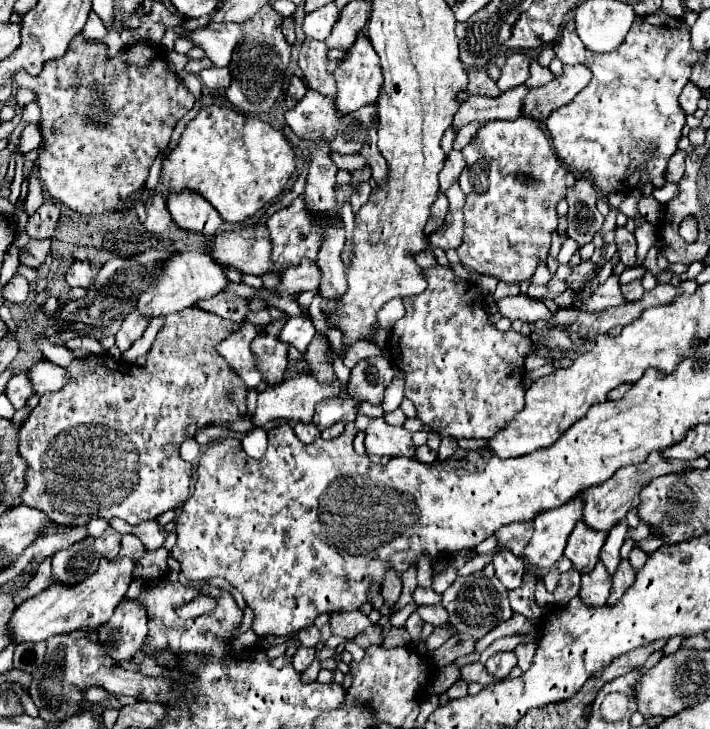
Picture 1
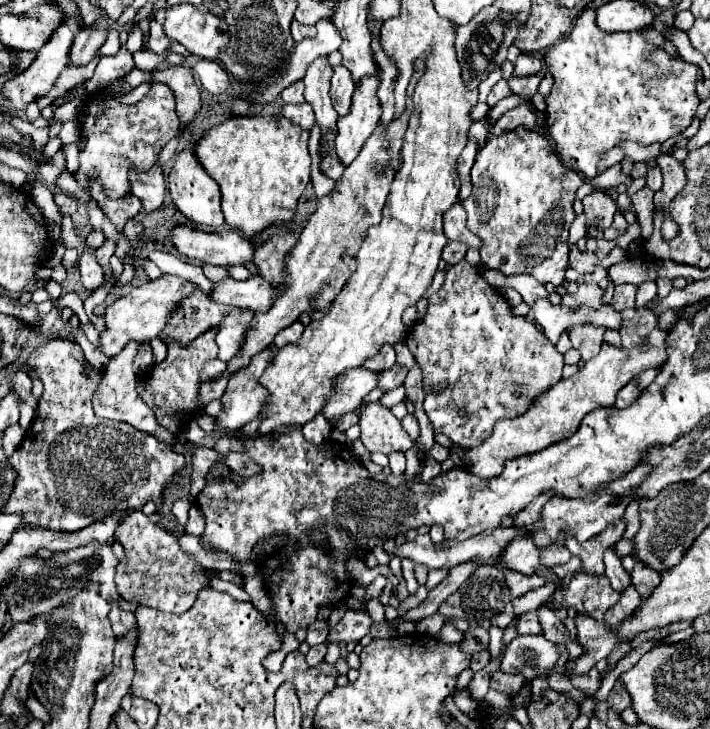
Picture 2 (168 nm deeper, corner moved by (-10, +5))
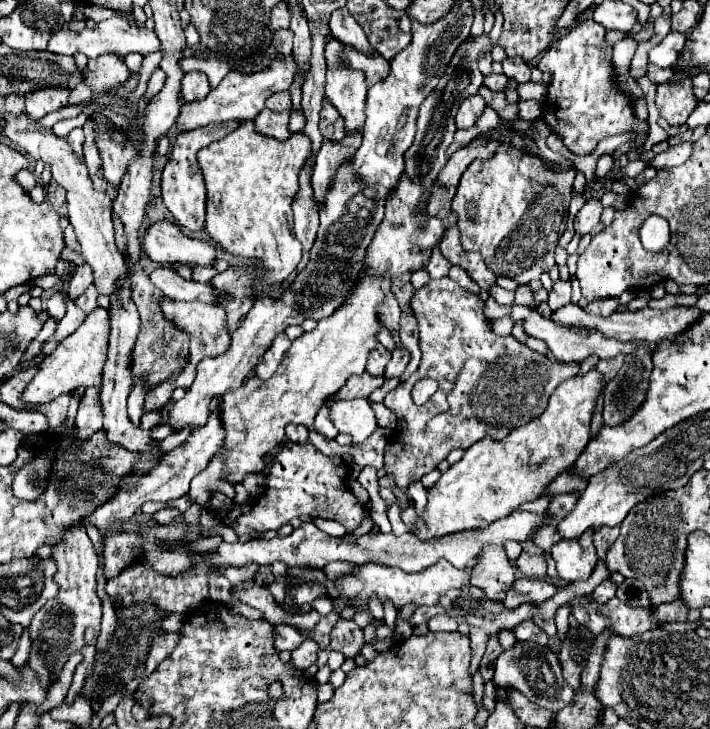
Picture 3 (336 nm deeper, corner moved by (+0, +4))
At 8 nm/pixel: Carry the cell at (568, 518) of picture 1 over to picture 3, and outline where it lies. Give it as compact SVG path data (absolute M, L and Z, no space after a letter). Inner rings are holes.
M502 546L484 548L478 554L478 564L470 572L470 584L482 588L490 600L504 600L514 580L516 568Z

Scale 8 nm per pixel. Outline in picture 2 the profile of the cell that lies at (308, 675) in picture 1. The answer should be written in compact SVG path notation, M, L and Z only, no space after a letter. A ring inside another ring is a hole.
M346 611L338 625L330 629L325 643L360 643L360 639L370 631L370 625L372 619L366 611Z

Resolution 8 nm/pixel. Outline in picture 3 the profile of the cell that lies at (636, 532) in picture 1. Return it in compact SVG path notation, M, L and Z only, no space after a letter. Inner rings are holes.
M584 532L578 540L562 540L552 546L552 558L556 560L558 576L564 582L576 582L576 580L588 580L592 574L598 556L596 548L592 544L594 532Z

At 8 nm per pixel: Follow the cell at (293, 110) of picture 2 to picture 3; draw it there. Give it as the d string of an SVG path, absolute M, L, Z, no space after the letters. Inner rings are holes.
M264 108L254 120L258 132L272 136L276 140L286 140L290 136L288 122L290 122L290 112L270 112L268 108Z

